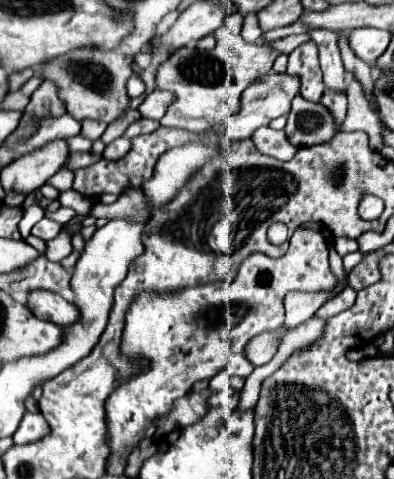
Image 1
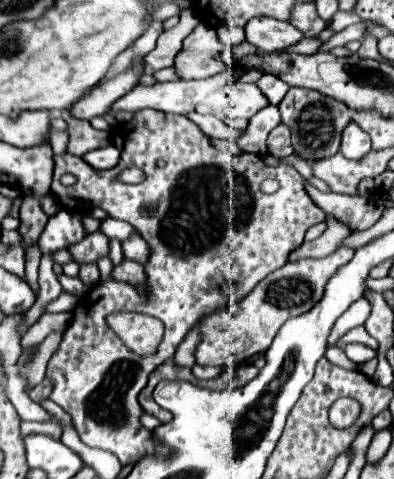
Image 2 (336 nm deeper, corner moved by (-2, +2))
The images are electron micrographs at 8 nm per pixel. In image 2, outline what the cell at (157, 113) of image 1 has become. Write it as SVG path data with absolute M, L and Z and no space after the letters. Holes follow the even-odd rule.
M182 10L180 14L180 24L174 28L164 30L156 42L156 46L150 54L146 54L146 66L150 70L162 70L166 66L174 65L174 58L182 48L182 40L194 30L194 26L198 26L198 18L194 16L194 12Z

